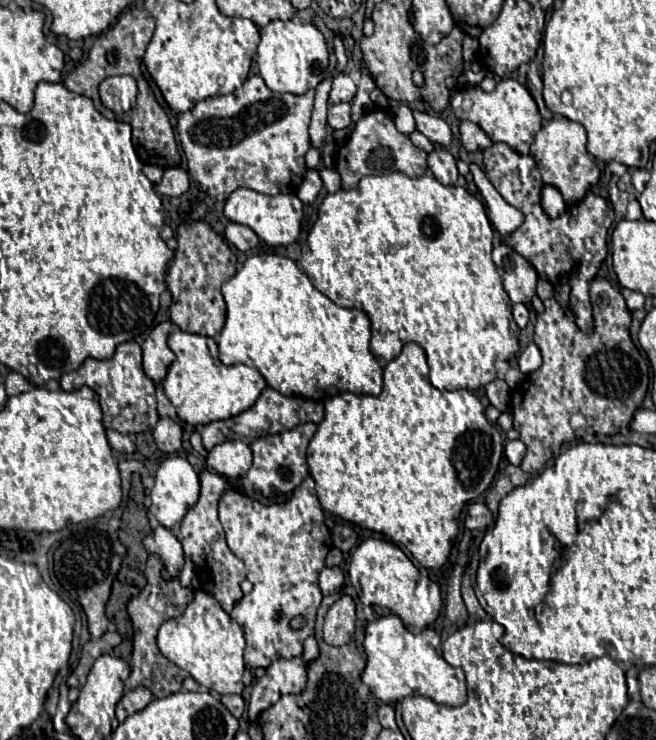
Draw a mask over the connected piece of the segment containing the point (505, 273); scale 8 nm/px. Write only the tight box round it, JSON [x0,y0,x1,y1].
[493,243,539,305]

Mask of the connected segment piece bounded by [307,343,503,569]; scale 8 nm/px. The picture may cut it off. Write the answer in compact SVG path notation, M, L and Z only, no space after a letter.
M405 343L401 353L391 359L383 371L383 391L379 397L371 397L371 395L355 395L355 393L341 393L337 397L331 397L325 403L325 417L319 423L317 433L313 435L313 439L309 441L307 447L307 465L309 465L309 473L315 481L315 491L317 491L317 499L323 507L323 511L337 515L345 521L357 523L359 527L383 533L385 537L389 537L391 541L395 541L397 545L405 547L425 569L437 569L449 559L452 548L455 545L458 534L459 516L461 509L475 497L479 497L481 493L485 493L497 473L497 465L503 453L503 437L501 433L495 429L495 425L491 425L485 417L485 409L479 403L479 399L461 389L461 391L439 391L429 383L429 367L423 347L419 347L417 343Z

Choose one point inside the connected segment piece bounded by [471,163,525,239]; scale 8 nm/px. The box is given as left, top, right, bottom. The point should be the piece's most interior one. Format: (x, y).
(505, 219)

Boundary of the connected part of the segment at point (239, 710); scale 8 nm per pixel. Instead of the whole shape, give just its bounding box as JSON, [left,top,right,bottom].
[221,695,245,719]

